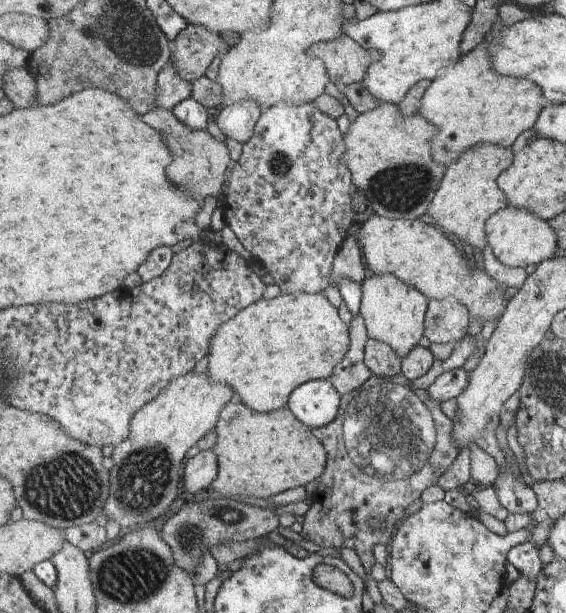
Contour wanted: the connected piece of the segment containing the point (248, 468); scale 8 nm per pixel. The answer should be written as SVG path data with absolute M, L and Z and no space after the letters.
M235 399L224 406L215 429L218 440L213 452L218 458L218 475L211 487L223 495L269 499L283 491L303 487L311 480L321 478L325 473L328 450L317 438L314 429L301 422L289 406L260 413L247 406L242 400Z

